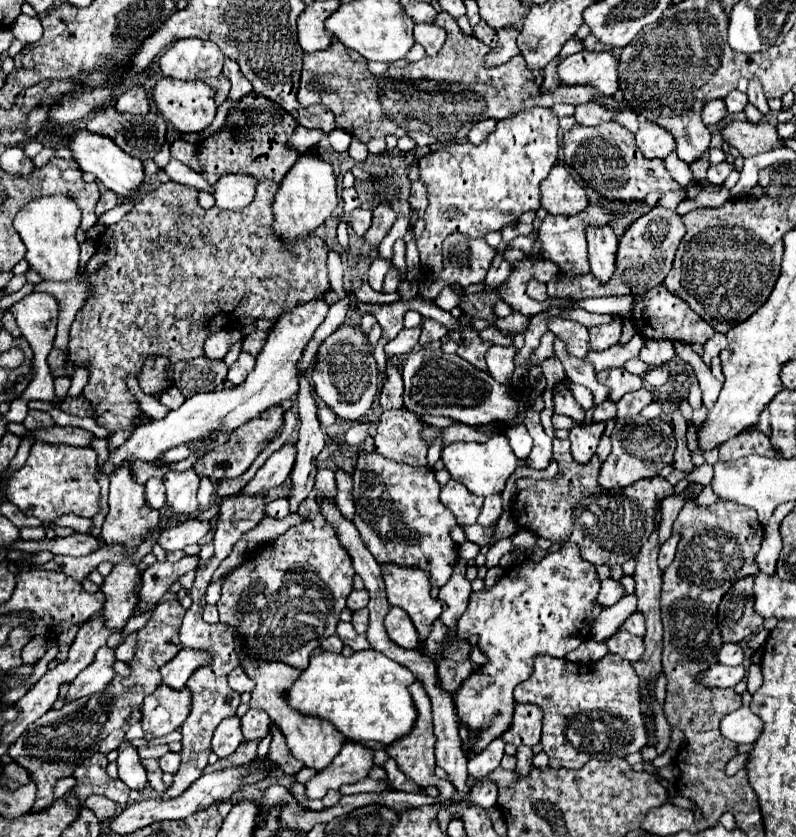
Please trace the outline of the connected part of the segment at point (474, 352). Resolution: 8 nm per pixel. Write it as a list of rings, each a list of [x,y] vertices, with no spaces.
[[[470,326],[462,328],[462,342],[458,346],[458,354],[468,360],[470,364],[474,364],[478,370],[486,370],[486,352],[491,347],[492,343],[489,341],[483,340],[478,332]]]

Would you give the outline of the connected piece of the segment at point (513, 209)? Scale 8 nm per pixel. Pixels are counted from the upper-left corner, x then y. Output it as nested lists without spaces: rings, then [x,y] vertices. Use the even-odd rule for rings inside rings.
[[[530,108],[530,110],[518,112],[518,114],[510,116],[510,118],[498,120],[494,132],[492,132],[480,146],[474,146],[474,144],[468,144],[468,142],[466,142],[466,144],[452,144],[452,146],[446,146],[446,148],[442,148],[442,150],[436,150],[436,152],[432,152],[432,154],[420,158],[420,162],[418,162],[418,164],[420,164],[420,180],[426,184],[426,188],[428,188],[428,200],[430,200],[430,204],[428,204],[428,208],[426,208],[426,214],[424,214],[426,228],[424,228],[424,232],[422,232],[422,236],[416,240],[422,268],[424,268],[426,272],[430,272],[430,274],[438,274],[438,272],[442,270],[442,242],[444,242],[444,238],[450,236],[452,232],[462,232],[462,234],[466,234],[466,236],[470,236],[470,238],[484,238],[488,232],[496,232],[496,230],[500,230],[502,226],[506,226],[506,224],[510,224],[510,222],[516,222],[524,212],[528,212],[528,210],[534,210],[534,212],[536,212],[536,210],[540,208],[540,182],[550,174],[550,170],[552,170],[552,166],[556,164],[556,160],[558,160],[558,118],[556,118],[556,114],[554,114],[550,108]],[[452,206],[458,210],[458,214],[456,214],[454,218],[446,218],[444,214],[446,214],[448,208],[452,208]]]

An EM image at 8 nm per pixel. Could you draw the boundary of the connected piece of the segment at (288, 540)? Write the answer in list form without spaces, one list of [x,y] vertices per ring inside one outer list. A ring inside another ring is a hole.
[[[318,470],[314,490],[300,504],[300,508],[318,508],[318,512],[306,516],[302,524],[292,526],[286,534],[276,538],[272,544],[266,544],[262,552],[254,552],[254,556],[250,556],[240,568],[236,568],[224,580],[222,598],[216,604],[220,612],[220,622],[230,624],[232,628],[240,628],[240,632],[244,632],[246,650],[250,650],[254,656],[260,656],[262,660],[280,660],[300,670],[308,666],[308,660],[312,652],[318,648],[318,644],[326,636],[332,636],[336,632],[340,612],[346,608],[346,598],[352,592],[354,578],[352,558],[342,548],[332,524],[328,524],[328,520],[324,518],[318,504],[320,498],[336,498],[336,478],[332,470]]]

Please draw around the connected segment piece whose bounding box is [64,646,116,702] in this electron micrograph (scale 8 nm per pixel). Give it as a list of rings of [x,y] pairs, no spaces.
[[[108,646],[100,648],[100,652],[96,652],[96,660],[88,668],[84,668],[84,672],[80,672],[76,676],[76,680],[72,680],[70,690],[64,696],[64,700],[74,702],[78,698],[84,698],[84,696],[104,690],[108,686],[108,682],[112,680],[112,676],[116,674],[112,670],[114,660],[116,660],[116,656],[114,656],[112,648],[108,648]]]

